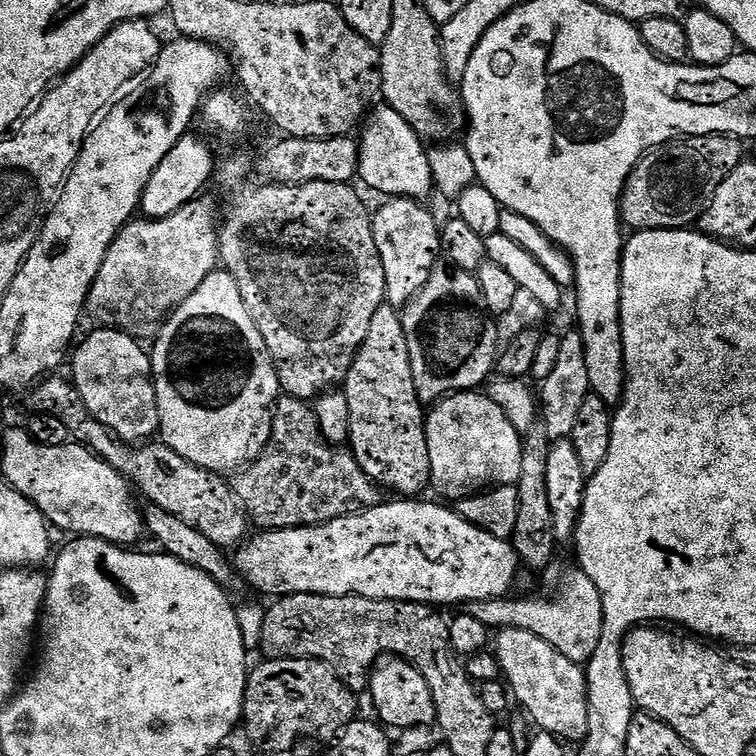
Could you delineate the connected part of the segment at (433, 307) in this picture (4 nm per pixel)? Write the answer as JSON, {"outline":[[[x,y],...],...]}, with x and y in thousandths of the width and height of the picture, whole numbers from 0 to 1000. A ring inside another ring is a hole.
{"outline":[[[578,347],[563,376],[534,403],[529,425],[537,442],[548,516],[557,534],[570,537],[589,524],[634,515],[652,496],[661,455],[657,425],[643,410],[638,378],[632,378],[626,361]]]}

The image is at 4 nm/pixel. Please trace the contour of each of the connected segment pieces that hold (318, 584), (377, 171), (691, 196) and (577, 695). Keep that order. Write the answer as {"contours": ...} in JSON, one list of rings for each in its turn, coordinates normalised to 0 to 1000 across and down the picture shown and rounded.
{"contours":[[[[524,659],[520,667],[504,664],[499,672],[491,672],[483,677],[475,677],[467,683],[454,683],[446,688],[438,688],[421,696],[409,698],[361,698],[358,701],[344,701],[329,708],[311,726],[310,745],[312,755],[319,769],[324,767],[339,783],[345,783],[349,788],[369,791],[373,788],[388,788],[389,786],[426,786],[427,788],[478,788],[479,791],[495,791],[496,794],[536,794],[549,799],[565,799],[567,802],[583,802],[582,799],[607,799],[615,802],[619,798],[632,798],[636,794],[659,792],[671,790],[672,782],[677,778],[677,771],[683,767],[683,755],[689,755],[690,747],[677,726],[673,716],[664,712],[653,712],[653,706],[643,706],[632,696],[616,690],[607,676],[598,677],[586,665],[565,667],[561,659]]],[[[500,138],[496,139],[487,149],[483,157],[483,161],[480,163],[480,167],[476,172],[476,179],[479,177],[479,183],[475,181],[474,192],[476,194],[476,209],[475,209],[475,217],[472,221],[472,231],[476,241],[481,241],[489,250],[505,255],[505,259],[512,261],[520,261],[520,259],[534,259],[540,263],[554,263],[561,265],[562,261],[569,255],[573,255],[574,245],[571,242],[573,238],[573,230],[569,226],[569,214],[566,209],[566,201],[565,197],[561,194],[560,187],[556,184],[556,181],[552,179],[550,173],[546,172],[546,169],[542,167],[540,161],[524,146],[521,146],[519,142],[509,139],[509,138]]],[[[901,180],[861,196],[828,235],[820,290],[844,307],[910,302],[925,292],[944,251],[984,210],[985,192],[972,180]]],[[[685,831],[660,832],[653,841],[653,861],[681,930],[684,926],[704,946],[705,955],[710,958],[708,962],[747,980],[771,980],[778,968],[778,909],[772,884],[741,865],[710,839]]]]}

